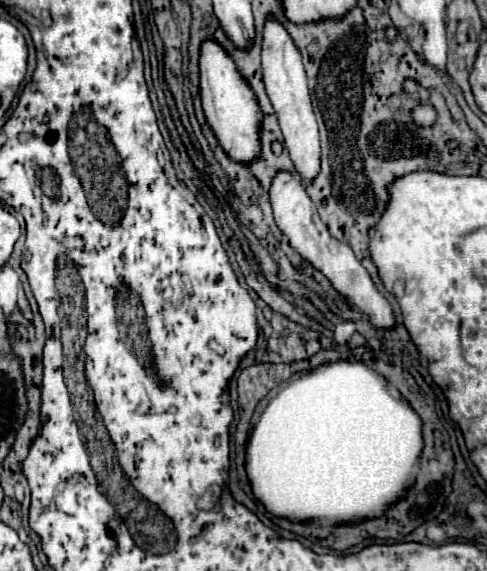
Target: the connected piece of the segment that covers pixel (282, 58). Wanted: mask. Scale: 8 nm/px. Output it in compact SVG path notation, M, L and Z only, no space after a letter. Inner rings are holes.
M267 16L263 28L263 82L269 94L269 100L279 118L285 146L293 160L295 172L303 182L315 180L321 168L321 146L319 146L319 128L311 104L311 96L307 90L307 76L303 68L303 56L295 46L289 32L277 22L275 16Z

